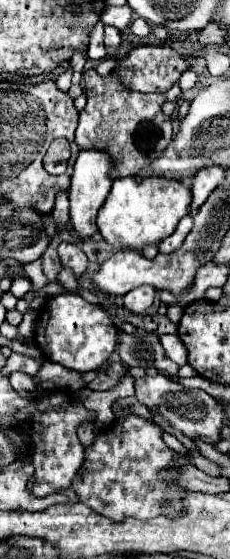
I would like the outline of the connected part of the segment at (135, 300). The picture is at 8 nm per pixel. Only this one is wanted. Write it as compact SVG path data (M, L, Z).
M150 285L132 289L130 293L124 295L124 307L130 309L132 313L144 313L152 305L154 295L156 295L156 289Z

